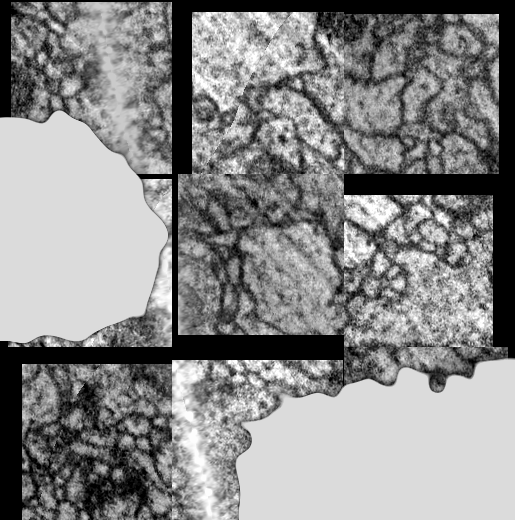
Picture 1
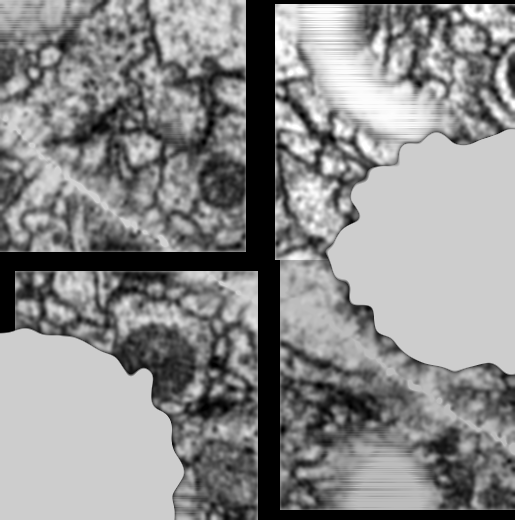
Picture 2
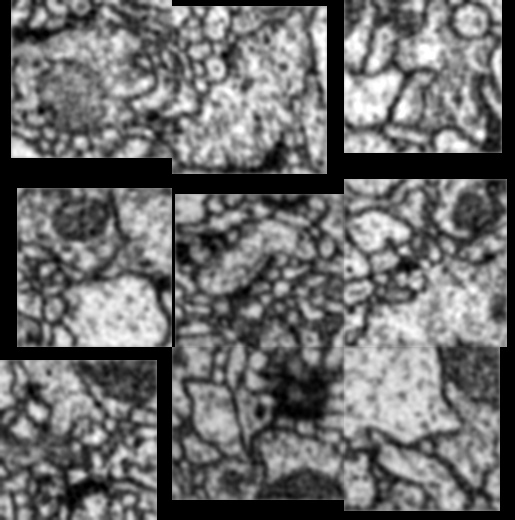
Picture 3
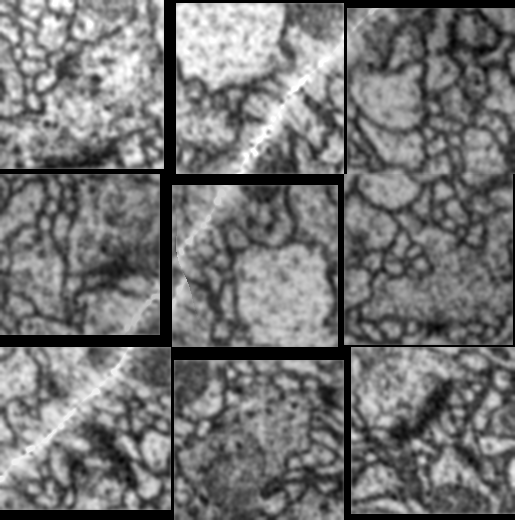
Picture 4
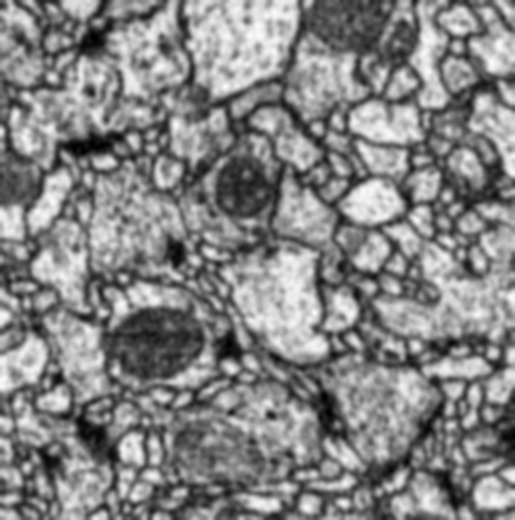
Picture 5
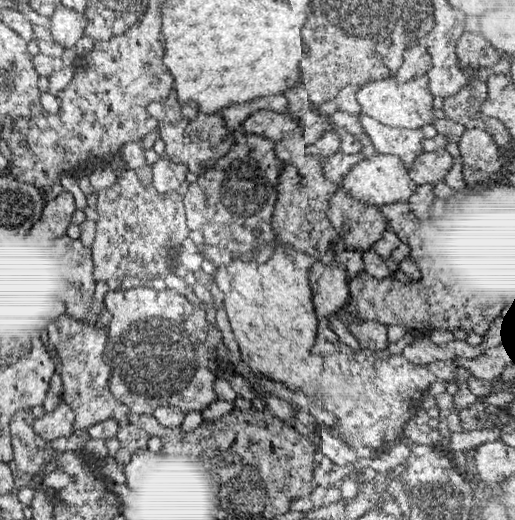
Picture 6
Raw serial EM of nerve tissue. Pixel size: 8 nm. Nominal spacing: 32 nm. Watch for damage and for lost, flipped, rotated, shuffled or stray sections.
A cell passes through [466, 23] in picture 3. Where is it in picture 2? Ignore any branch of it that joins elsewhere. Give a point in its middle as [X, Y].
[466, 38]

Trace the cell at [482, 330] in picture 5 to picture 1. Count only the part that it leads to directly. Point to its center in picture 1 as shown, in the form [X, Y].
[445, 304]

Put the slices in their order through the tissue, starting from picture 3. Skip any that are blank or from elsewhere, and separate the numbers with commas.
3, 2, 1, 4, 6, 5

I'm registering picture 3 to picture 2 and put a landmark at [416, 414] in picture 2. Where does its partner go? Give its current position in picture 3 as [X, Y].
[220, 265]

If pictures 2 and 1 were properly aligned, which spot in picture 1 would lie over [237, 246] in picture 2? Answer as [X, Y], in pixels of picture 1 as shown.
[279, 224]

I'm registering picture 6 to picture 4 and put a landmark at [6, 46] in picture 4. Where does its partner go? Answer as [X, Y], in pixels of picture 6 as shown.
[20, 42]

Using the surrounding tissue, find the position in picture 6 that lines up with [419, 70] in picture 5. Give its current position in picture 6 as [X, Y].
[432, 52]

